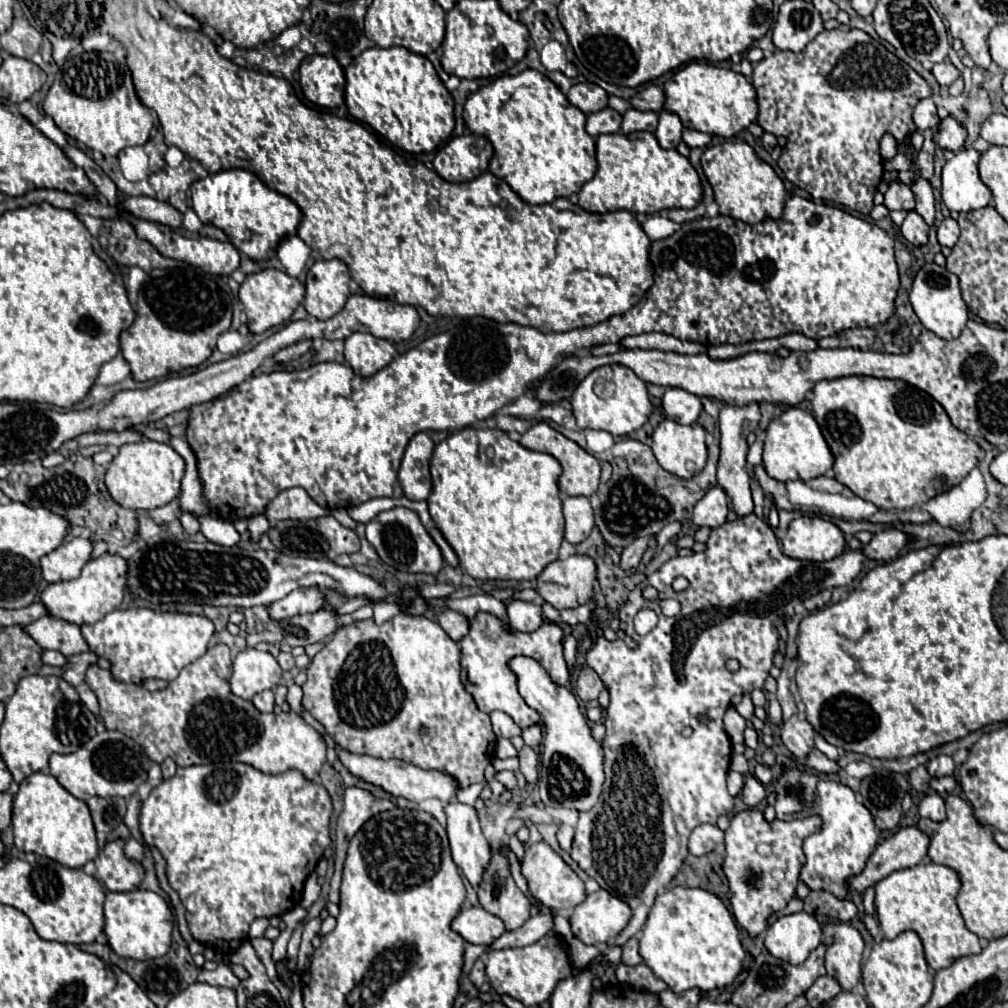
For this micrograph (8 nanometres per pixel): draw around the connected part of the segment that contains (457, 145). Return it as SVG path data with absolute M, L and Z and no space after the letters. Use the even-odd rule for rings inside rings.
M460 135L448 141L434 157L432 165L446 181L472 181L484 171L492 159L492 145L482 135Z

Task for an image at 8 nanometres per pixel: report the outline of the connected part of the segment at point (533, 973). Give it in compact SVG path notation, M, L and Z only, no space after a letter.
M548 933L546 937L538 939L536 943L528 945L528 947L490 951L488 963L486 963L486 975L490 979L490 985L500 995L510 995L510 997L522 1001L526 1007L536 1007L550 999L558 981L572 975L572 965L568 959L566 943L558 935Z

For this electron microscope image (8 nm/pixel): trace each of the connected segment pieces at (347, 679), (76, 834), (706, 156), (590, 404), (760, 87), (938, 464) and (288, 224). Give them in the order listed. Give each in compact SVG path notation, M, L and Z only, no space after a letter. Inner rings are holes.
M398 613L396 617L392 617L390 621L386 621L382 625L376 625L374 619L366 619L366 621L354 621L354 625L338 627L336 633L332 635L332 639L324 645L324 649L318 651L316 657L310 661L306 673L308 673L308 681L302 685L302 689L304 689L302 705L312 713L312 717L334 739L338 749L344 749L344 751L350 751L356 755L370 755L370 757L378 757L378 759L402 759L402 761L408 761L422 769L440 769L448 775L454 775L462 789L472 783L484 781L484 769L494 759L496 735L492 731L490 717L474 705L474 699L470 697L470 693L466 693L466 689L460 681L460 647L458 647L458 643L446 635L446 631L438 625L438 621L428 619L428 617L410 617L408 613Z
M34 773L20 783L20 791L14 797L12 831L18 851L44 855L70 869L80 869L98 855L96 831L88 805L70 795L52 775Z
M726 141L714 145L702 153L702 169L714 189L714 199L720 205L720 213L740 219L744 223L760 223L764 219L780 219L786 199L786 189L782 179L774 169L762 161L748 143ZM746 161L746 175L744 175Z
M606 365L594 369L572 393L572 411L578 427L582 429L604 429L614 437L628 435L640 429L652 413L648 389L636 373L624 365Z
M860 29L822 31L802 53L776 49L754 67L752 83L760 101L758 125L768 133L784 135L788 139L778 163L786 179L808 191L814 201L826 201L826 195L832 193L832 203L844 205L862 215L872 211L874 195L882 181L882 135L890 133L896 139L898 151L902 151L902 141L916 133L912 121L914 105L932 95L932 87L924 77Z
M866 375L818 381L814 387L812 407L822 435L836 459L836 481L846 485L854 495L872 501L878 509L892 511L922 507L932 497L956 487L978 465L980 445L952 425L938 401L904 381Z
M230 169L196 181L190 187L192 209L202 223L210 223L222 229L230 243L246 253L252 261L266 261L276 255L278 243L290 235L296 235L302 211L288 197L268 189L256 175L244 169Z

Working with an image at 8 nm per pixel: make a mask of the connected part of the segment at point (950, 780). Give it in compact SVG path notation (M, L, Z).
M956 777L932 778L930 787L932 787L936 793L940 793L940 795L946 795L946 793L950 793L950 791L956 787Z

